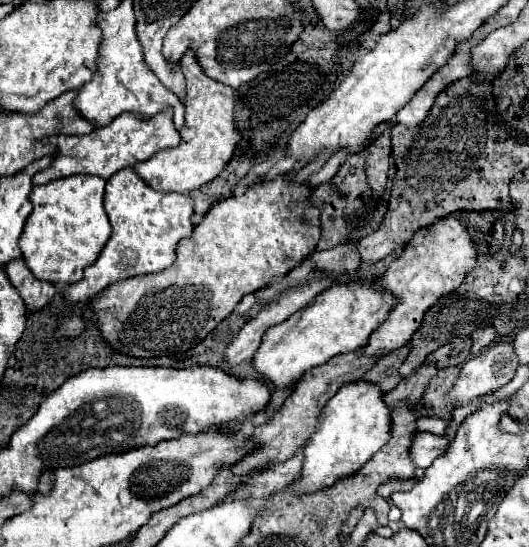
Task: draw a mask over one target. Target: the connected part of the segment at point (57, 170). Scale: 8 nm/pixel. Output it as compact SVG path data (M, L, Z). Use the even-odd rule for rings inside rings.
M167 107L165 111L157 115L137 115L137 113L121 113L117 119L113 119L109 125L99 127L97 131L89 135L59 135L55 139L55 145L59 151L55 153L55 161L51 167L39 171L33 177L33 185L43 185L61 177L87 173L87 175L99 175L103 179L109 179L113 173L117 173L123 167L131 167L139 161L147 161L153 153L169 147L177 147L179 133L173 127L173 109Z

